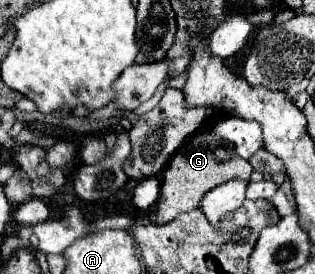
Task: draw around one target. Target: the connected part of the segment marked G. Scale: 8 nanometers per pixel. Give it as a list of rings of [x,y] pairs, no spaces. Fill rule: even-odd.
[[[200,129],[192,133],[190,137],[184,139],[184,143],[178,147],[174,157],[170,159],[162,185],[160,185],[160,197],[156,201],[156,211],[154,211],[154,223],[164,225],[176,219],[176,215],[192,211],[200,199],[216,185],[222,185],[230,179],[244,179],[248,181],[252,173],[252,165],[246,159],[240,159],[232,147],[232,143],[218,139],[210,135],[208,129]]]

